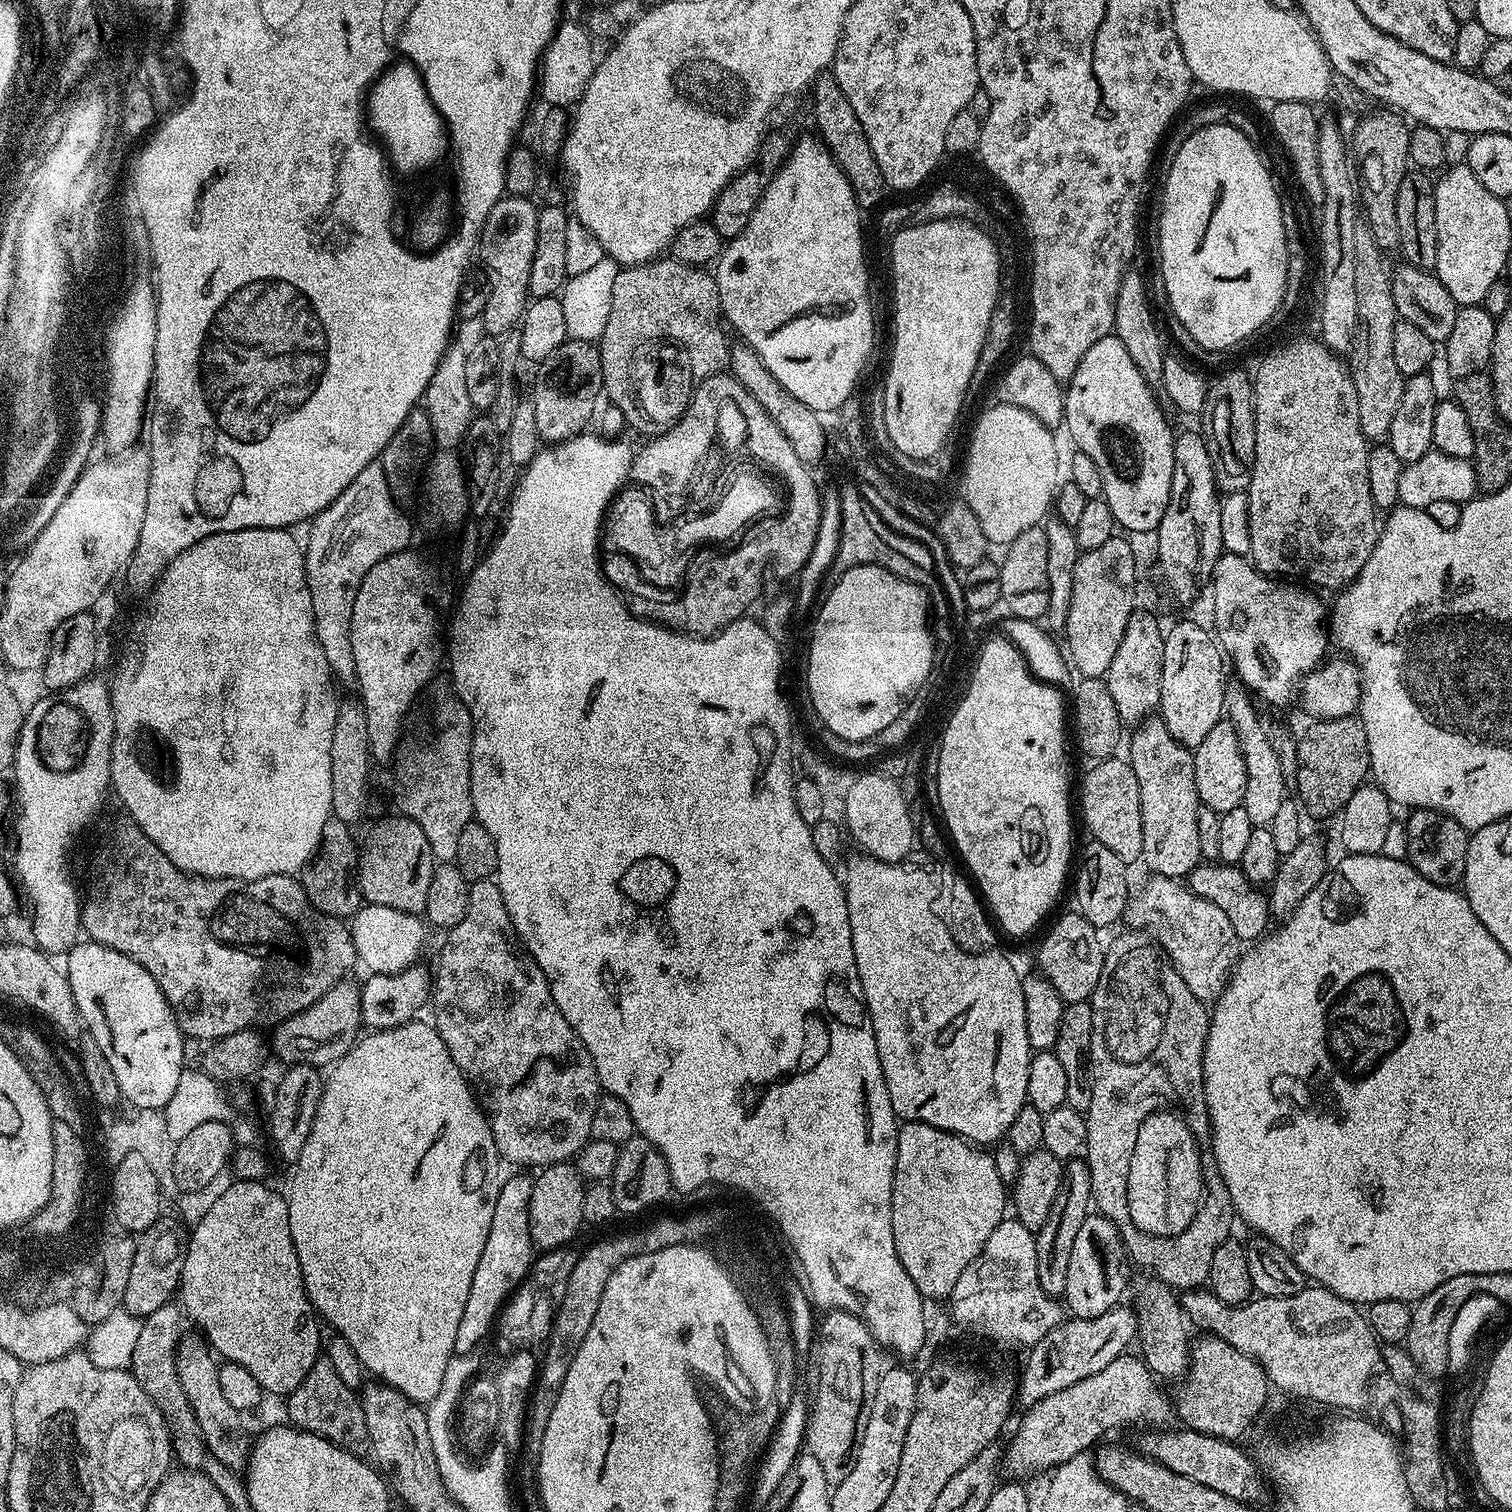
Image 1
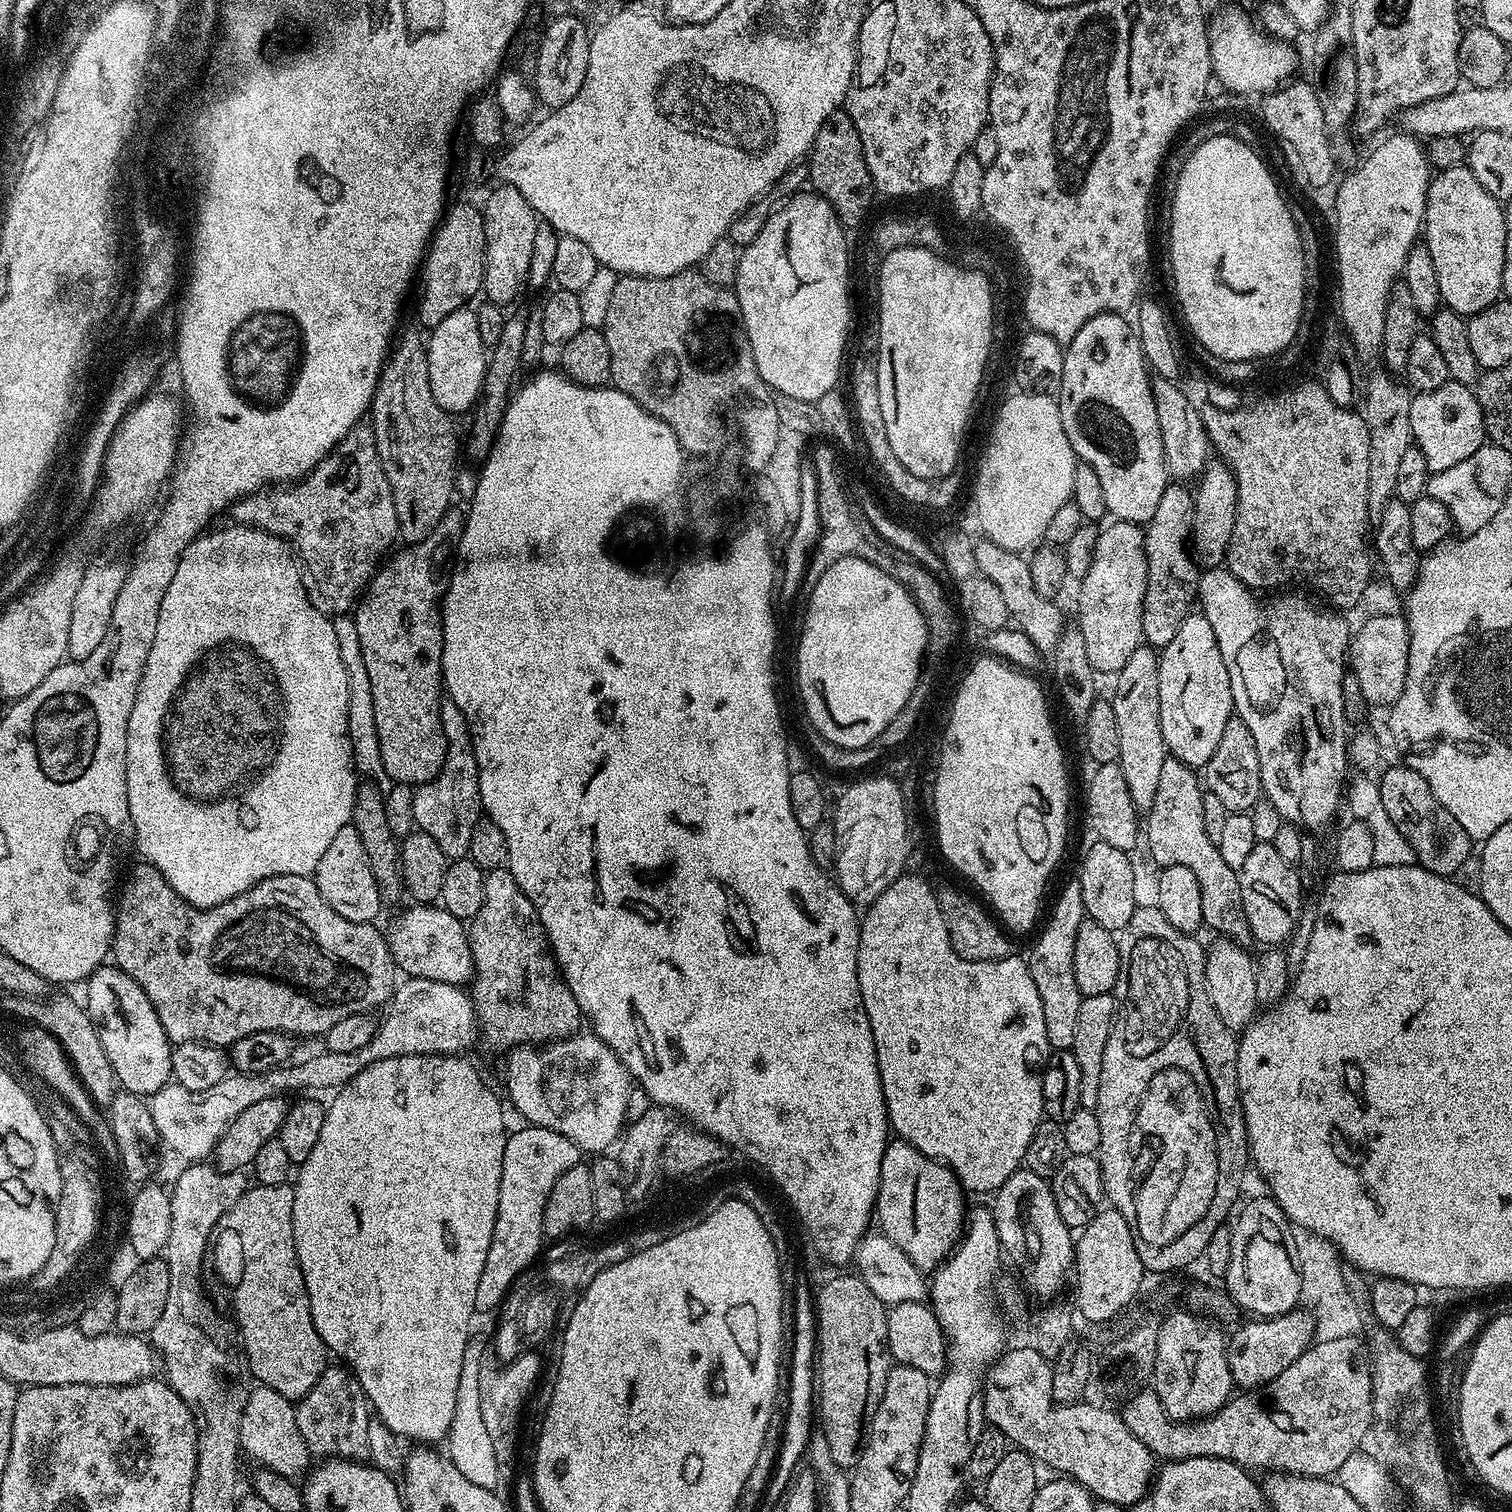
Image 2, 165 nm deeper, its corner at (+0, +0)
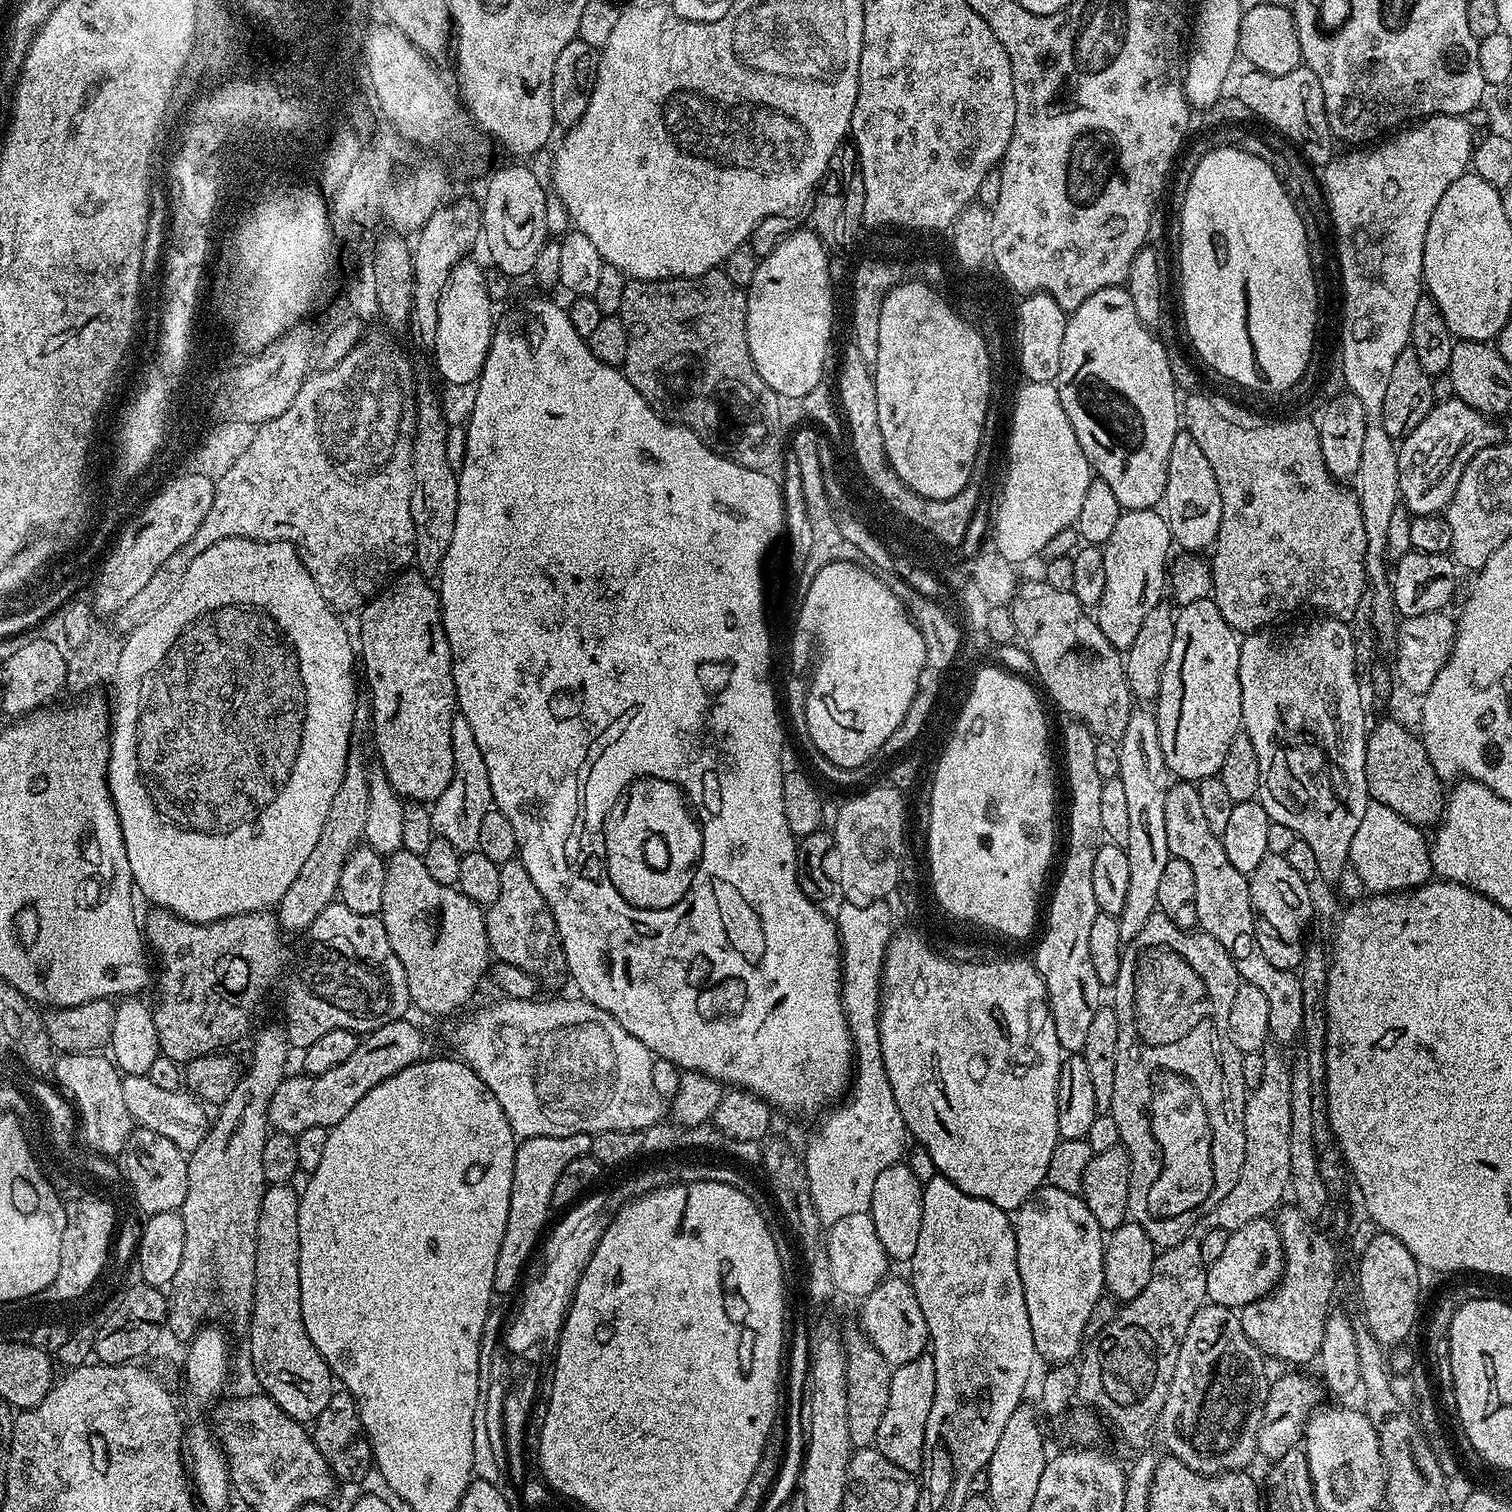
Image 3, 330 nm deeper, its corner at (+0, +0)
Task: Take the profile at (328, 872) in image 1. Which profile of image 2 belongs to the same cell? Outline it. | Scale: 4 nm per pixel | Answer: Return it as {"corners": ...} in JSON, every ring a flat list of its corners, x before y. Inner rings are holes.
{"corners":[[348,823,338,830,338,835,330,842,326,854,318,862,314,879,318,886,318,894,326,898,326,906,342,918,350,922,373,923,380,912,382,897,374,882,374,870,370,870,370,858,366,858,366,849,362,847,362,838,358,838,358,830]]}

